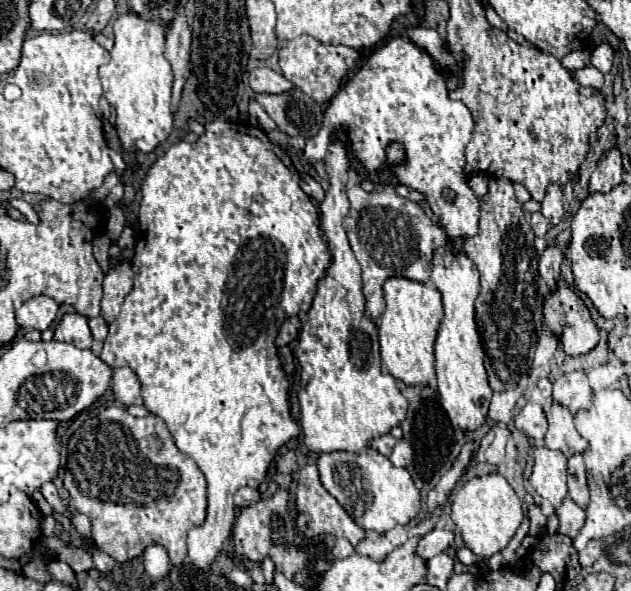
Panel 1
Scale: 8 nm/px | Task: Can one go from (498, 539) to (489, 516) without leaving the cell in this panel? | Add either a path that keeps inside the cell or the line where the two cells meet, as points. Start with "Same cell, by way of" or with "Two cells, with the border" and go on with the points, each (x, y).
Same cell, by way of (493, 528)

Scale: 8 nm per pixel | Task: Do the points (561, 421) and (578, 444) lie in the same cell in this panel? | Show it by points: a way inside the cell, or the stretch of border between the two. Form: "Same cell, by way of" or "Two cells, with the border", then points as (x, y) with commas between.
Same cell, by way of (569, 433)

